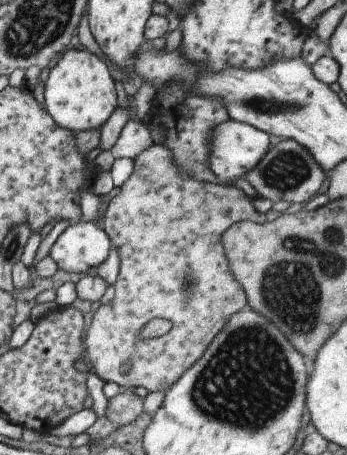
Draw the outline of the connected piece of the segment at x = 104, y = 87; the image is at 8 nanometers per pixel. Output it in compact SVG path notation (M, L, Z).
M86 48L67 50L50 70L45 81L45 108L58 125L74 133L100 129L118 106L114 82L108 65L98 55Z

